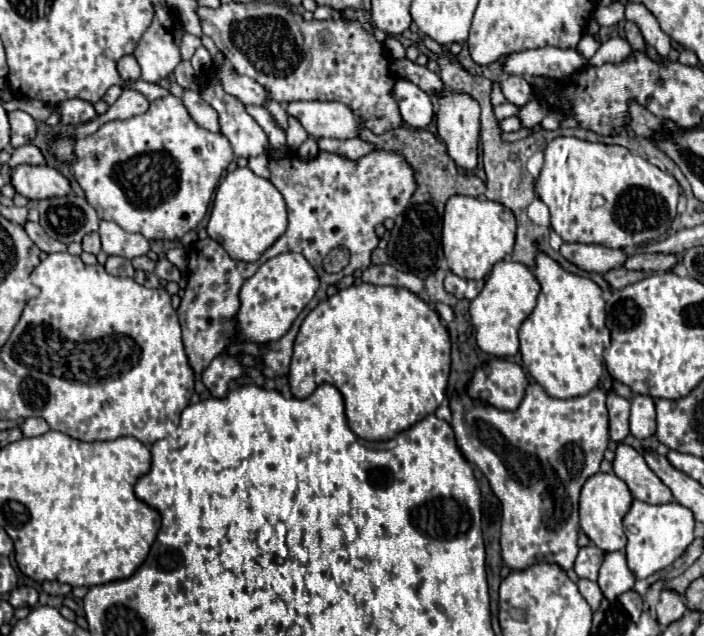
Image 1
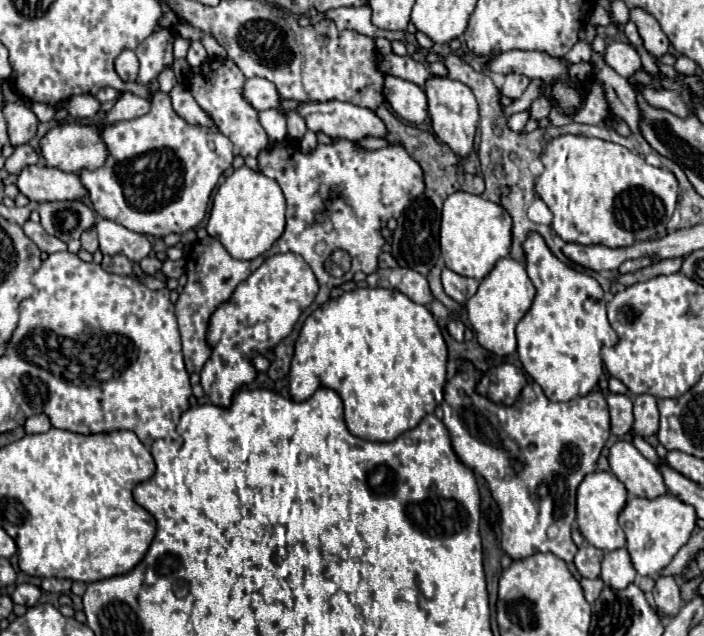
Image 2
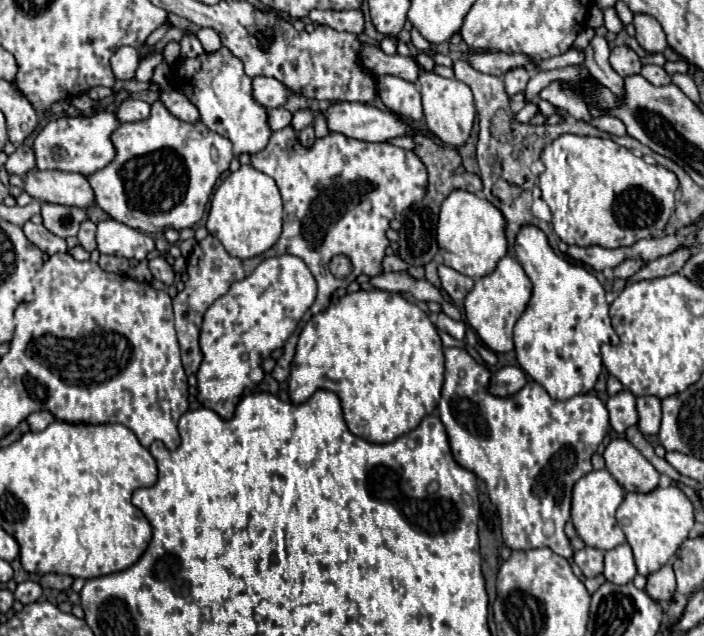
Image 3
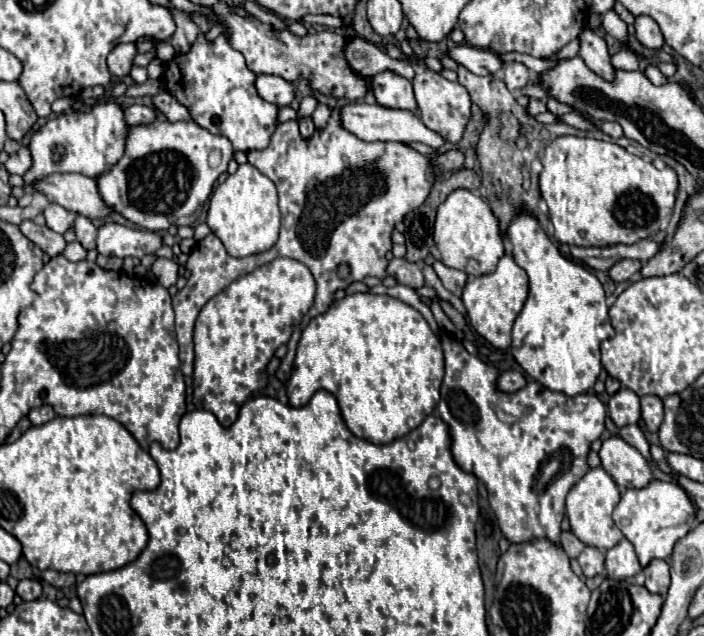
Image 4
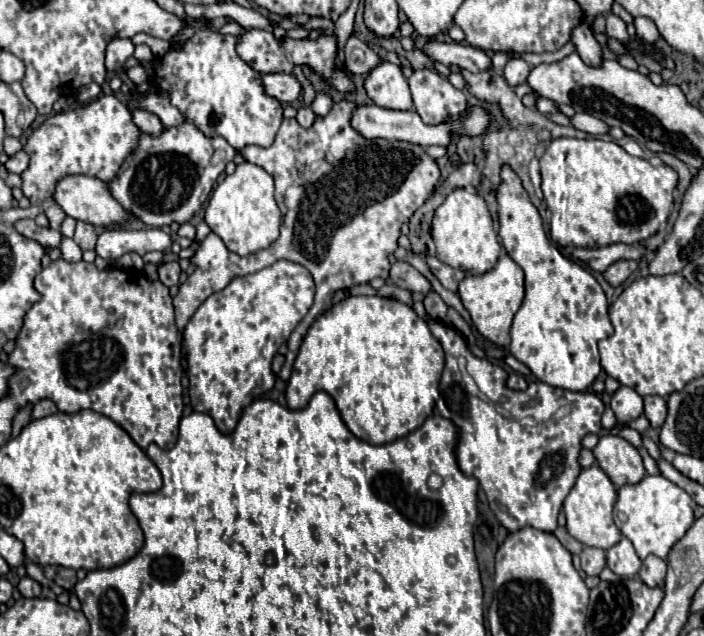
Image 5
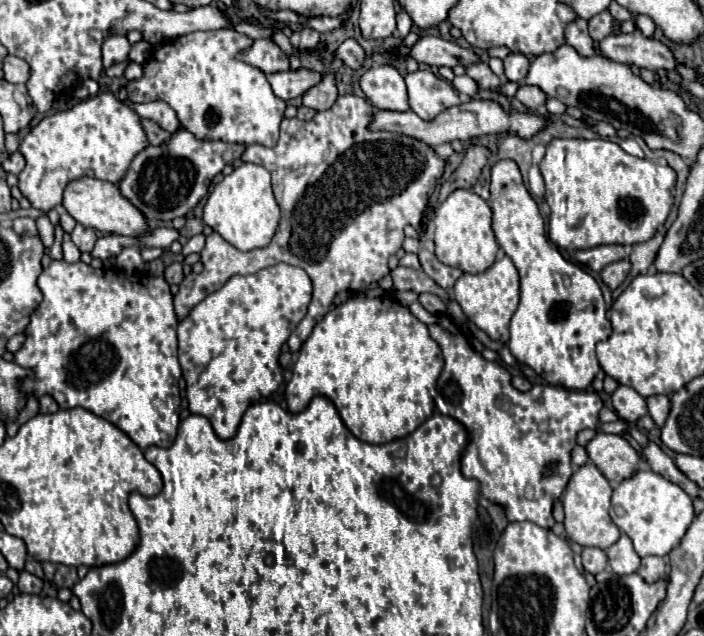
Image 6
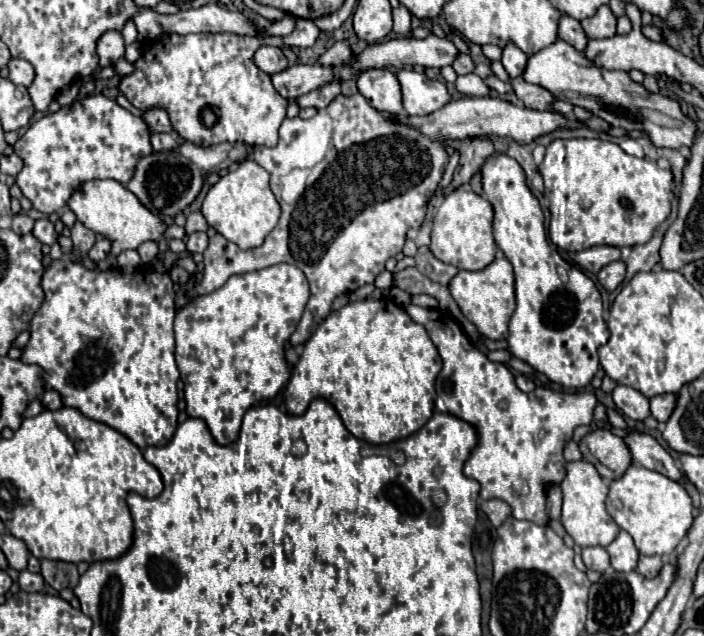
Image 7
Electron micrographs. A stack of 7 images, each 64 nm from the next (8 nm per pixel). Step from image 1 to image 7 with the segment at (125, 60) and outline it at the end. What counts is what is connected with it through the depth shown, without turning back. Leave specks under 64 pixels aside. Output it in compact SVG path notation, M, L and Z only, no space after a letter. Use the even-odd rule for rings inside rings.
M108 30L100 36L96 54L100 58L100 66L112 66L116 60L124 58L124 38L118 30Z

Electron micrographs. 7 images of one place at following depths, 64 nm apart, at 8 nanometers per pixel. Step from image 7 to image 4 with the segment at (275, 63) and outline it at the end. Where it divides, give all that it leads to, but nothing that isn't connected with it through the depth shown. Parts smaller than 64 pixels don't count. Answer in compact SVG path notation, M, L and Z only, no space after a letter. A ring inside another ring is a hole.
M218 2L214 8L214 16L222 20L224 26L230 28L230 44L246 58L246 64L256 74L272 74L282 76L288 82L296 82L296 78L306 78L310 86L322 94L330 94L334 98L356 100L366 94L366 84L362 76L352 72L344 60L342 46L346 46L348 38L342 32L314 32L304 38L290 34L290 30L274 32L268 24L258 18L240 18L232 6L226 2Z

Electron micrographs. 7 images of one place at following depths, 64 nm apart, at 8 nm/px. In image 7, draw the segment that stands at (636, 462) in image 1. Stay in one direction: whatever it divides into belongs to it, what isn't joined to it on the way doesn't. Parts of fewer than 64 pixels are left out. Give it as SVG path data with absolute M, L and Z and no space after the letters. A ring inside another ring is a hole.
M596 428L590 434L586 434L578 442L578 446L580 446L582 458L594 464L598 474L608 482L620 478L626 472L626 468L632 464L628 446L620 436L612 434L610 430Z

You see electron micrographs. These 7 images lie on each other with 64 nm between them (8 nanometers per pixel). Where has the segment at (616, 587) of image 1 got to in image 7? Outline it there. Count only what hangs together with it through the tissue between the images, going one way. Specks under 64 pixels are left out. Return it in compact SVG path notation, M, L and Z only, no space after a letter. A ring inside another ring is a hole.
M620 530L620 534L616 536L616 540L606 548L610 554L610 562L612 568L618 572L632 572L638 564L638 550L632 542L632 536L628 536L628 532Z

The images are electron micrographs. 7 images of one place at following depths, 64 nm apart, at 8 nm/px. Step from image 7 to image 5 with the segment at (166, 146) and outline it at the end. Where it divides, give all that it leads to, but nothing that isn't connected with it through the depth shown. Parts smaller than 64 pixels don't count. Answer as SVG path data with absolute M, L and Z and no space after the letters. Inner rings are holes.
M134 110L134 124L142 130L142 132L148 132L150 136L160 136L160 132L164 132L164 126L160 124L160 118L150 114L150 112L144 112L144 110Z

